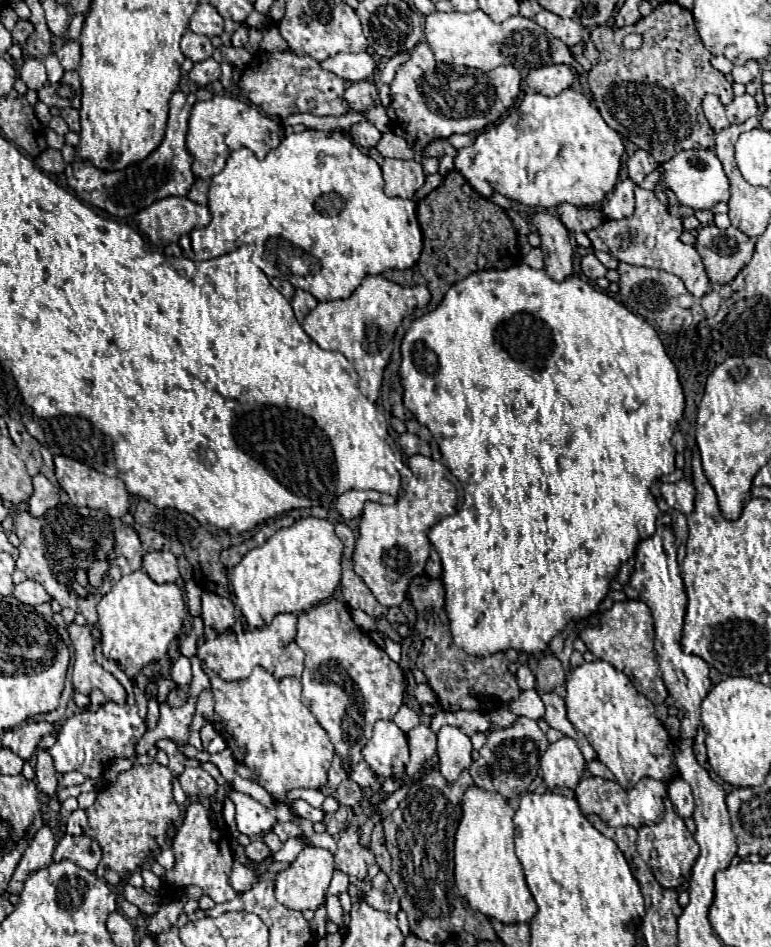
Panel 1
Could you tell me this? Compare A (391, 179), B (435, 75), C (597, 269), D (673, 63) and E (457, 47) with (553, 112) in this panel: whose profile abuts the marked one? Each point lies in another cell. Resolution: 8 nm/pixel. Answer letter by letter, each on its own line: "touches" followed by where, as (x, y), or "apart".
A: apart
B: touches (498, 119)
C: apart
D: touches (604, 119)
E: apart

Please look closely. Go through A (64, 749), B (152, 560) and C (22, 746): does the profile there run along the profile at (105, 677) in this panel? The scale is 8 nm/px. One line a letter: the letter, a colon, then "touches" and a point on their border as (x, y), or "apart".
A: touches (116, 702)
B: apart
C: apart

